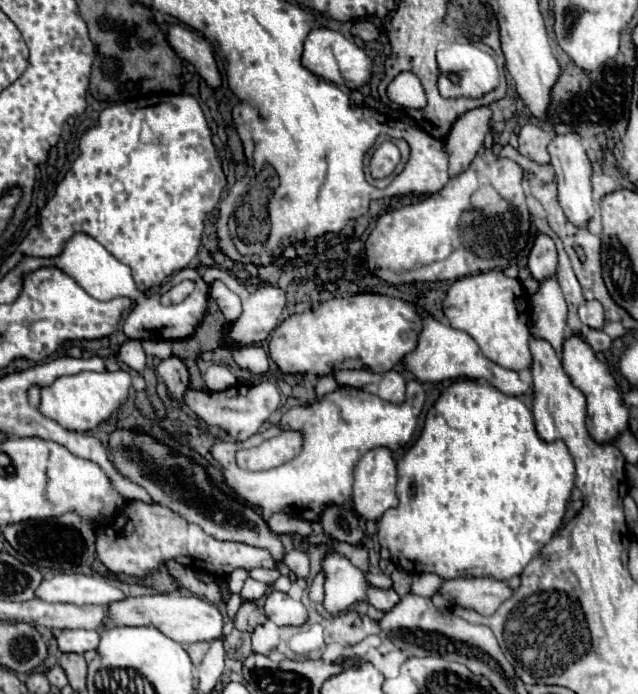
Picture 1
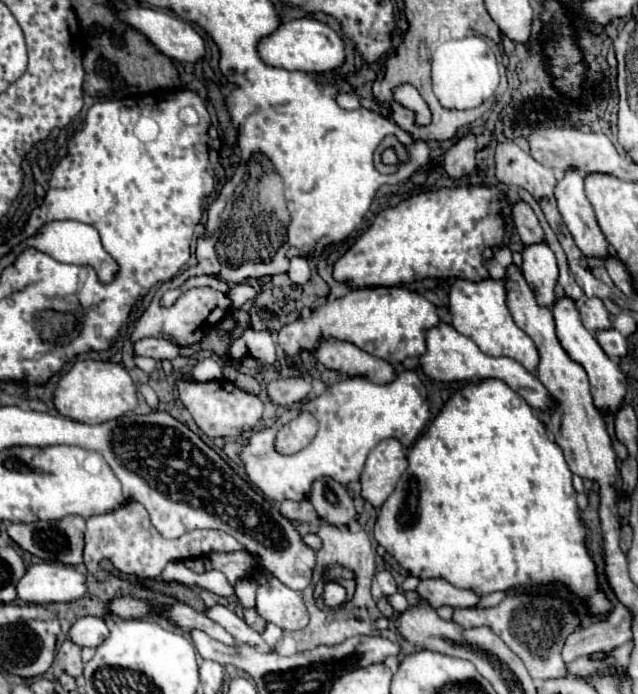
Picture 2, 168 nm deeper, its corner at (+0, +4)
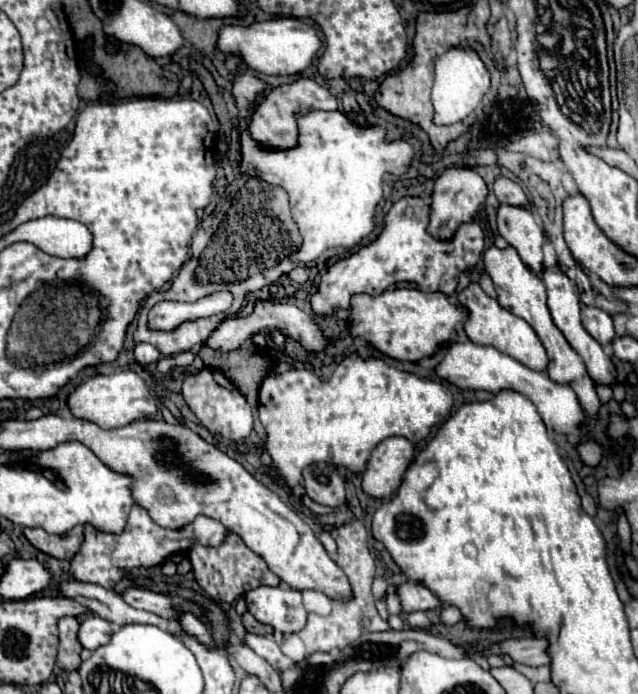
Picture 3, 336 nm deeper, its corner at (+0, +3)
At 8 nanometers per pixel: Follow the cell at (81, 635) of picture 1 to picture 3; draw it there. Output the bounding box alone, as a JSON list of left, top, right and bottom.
[79,615,113,651]

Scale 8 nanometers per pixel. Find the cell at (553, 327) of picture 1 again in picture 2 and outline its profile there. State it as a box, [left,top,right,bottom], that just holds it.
[521,242,559,306]

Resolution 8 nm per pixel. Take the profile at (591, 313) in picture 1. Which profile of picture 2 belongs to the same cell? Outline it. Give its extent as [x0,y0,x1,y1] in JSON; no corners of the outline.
[581,298,611,334]

